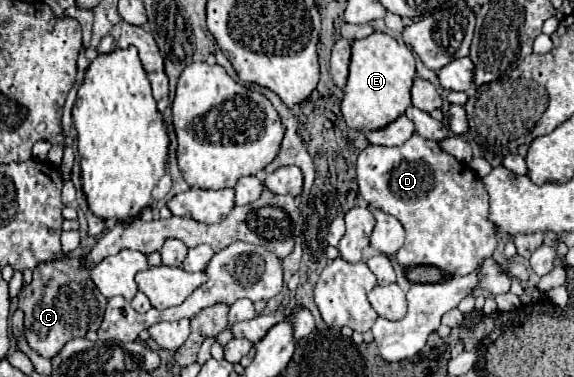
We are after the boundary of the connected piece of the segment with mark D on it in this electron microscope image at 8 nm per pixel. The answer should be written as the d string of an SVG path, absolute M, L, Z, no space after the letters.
M414 134L406 144L394 148L370 144L358 154L356 174L362 198L372 208L378 208L402 222L406 230L406 244L398 250L396 260L404 268L428 264L450 276L464 276L474 272L486 258L492 258L496 250L496 226L488 218L488 192L484 182L472 168L444 152L438 142Z

